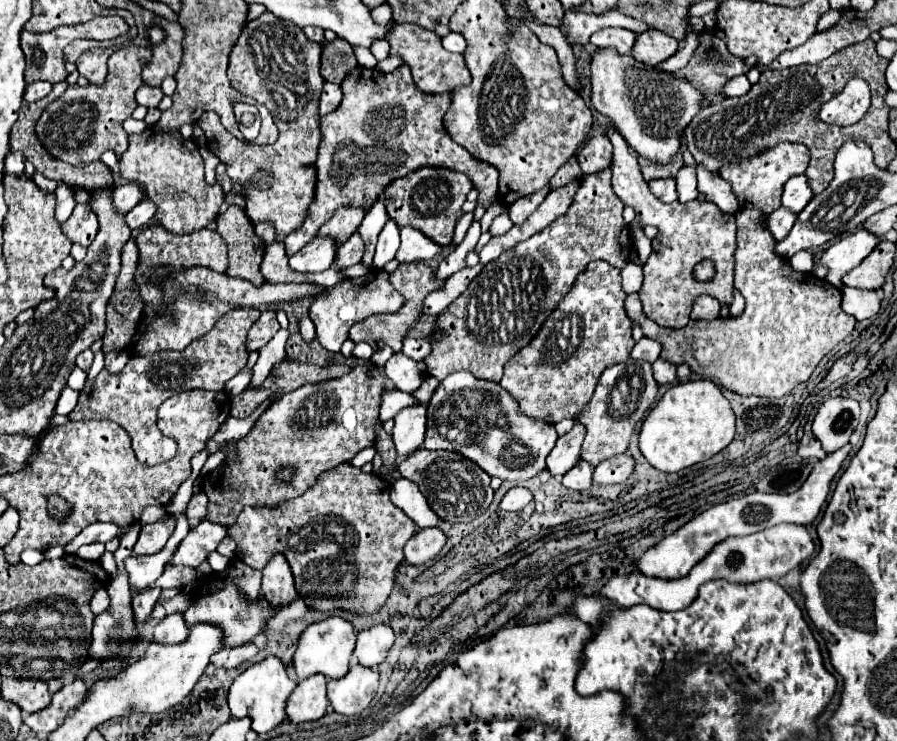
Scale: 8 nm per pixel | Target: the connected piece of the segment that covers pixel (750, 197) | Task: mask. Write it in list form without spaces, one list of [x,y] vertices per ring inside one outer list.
[[[778,143],[778,145],[770,147],[768,151],[762,151],[756,157],[728,163],[718,173],[726,181],[732,183],[734,193],[736,193],[740,203],[740,208],[756,207],[756,209],[760,209],[764,213],[770,213],[770,211],[776,211],[782,205],[780,197],[782,197],[784,183],[792,175],[804,173],[806,167],[808,167],[808,161],[810,161],[810,153],[808,153],[808,149],[804,145],[798,145],[798,143]]]

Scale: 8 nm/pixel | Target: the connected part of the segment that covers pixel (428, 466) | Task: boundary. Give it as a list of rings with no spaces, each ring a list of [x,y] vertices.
[[[418,449],[410,459],[400,461],[398,473],[414,483],[418,483],[422,495],[428,499],[434,513],[438,513],[444,521],[460,523],[460,521],[472,521],[480,517],[488,505],[492,503],[492,487],[490,477],[470,459],[464,459],[462,455],[454,451],[428,451]]]

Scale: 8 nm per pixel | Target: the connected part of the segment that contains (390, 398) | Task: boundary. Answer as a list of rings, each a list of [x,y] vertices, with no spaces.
[[[386,391],[382,399],[382,409],[379,411],[379,421],[383,424],[388,419],[392,419],[398,411],[402,411],[408,405],[418,403],[412,395],[402,393],[402,391]]]

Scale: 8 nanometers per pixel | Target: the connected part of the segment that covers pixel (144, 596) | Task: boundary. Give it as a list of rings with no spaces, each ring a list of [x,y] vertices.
[[[150,589],[144,593],[138,593],[132,597],[132,607],[134,607],[134,623],[142,623],[150,617],[154,605],[160,599],[160,589]]]

